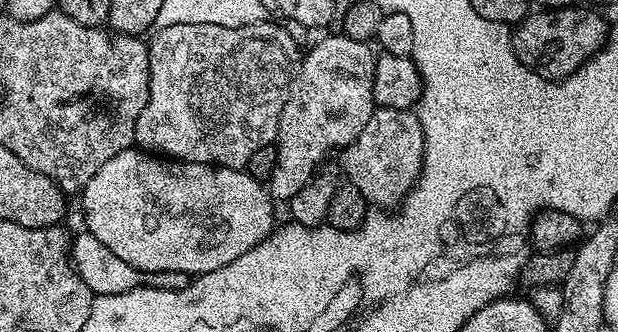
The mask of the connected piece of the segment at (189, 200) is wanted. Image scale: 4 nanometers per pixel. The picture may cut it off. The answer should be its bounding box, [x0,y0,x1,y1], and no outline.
[81,149,277,277]

